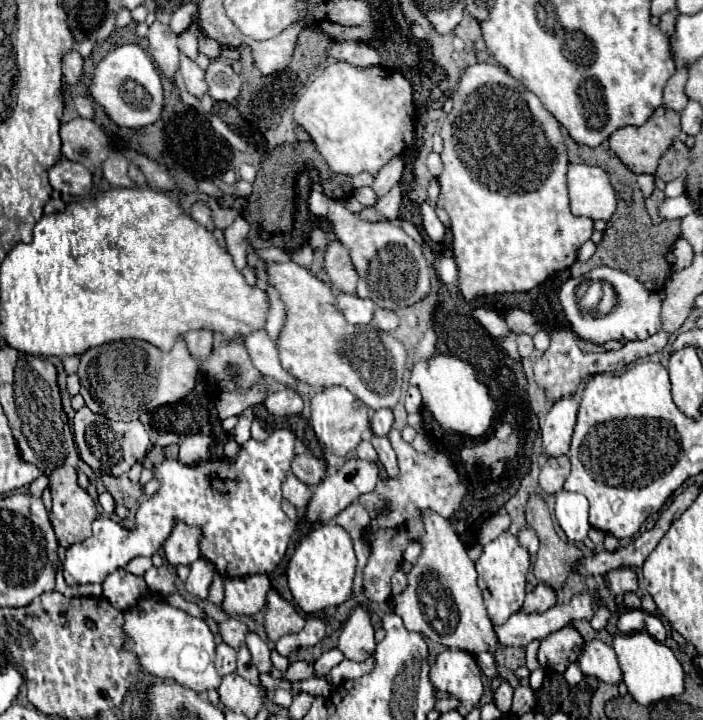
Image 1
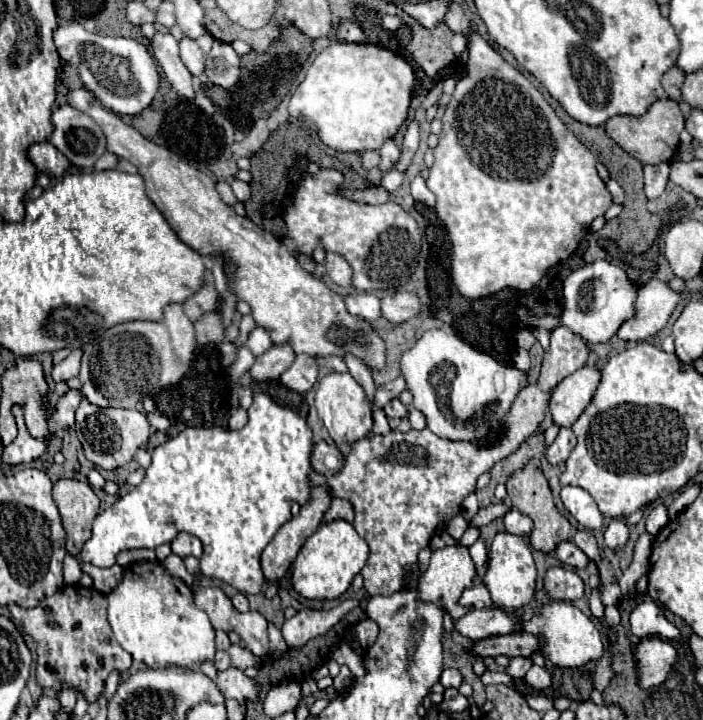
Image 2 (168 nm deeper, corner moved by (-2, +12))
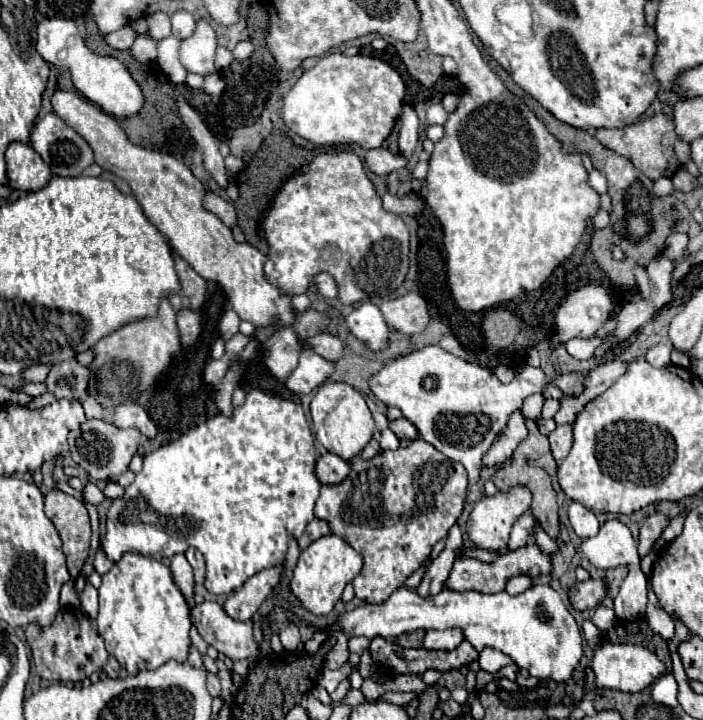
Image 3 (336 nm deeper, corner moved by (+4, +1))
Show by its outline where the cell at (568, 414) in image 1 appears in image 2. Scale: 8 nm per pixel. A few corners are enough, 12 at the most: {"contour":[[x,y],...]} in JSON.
{"contour":[[585,366],[557,384],[553,424],[569,428],[597,390],[599,370]]}

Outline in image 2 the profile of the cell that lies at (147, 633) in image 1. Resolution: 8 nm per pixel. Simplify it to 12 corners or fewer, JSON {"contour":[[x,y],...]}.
{"contour":[[137,562],[109,598],[117,642],[195,670],[215,630],[183,580]]}

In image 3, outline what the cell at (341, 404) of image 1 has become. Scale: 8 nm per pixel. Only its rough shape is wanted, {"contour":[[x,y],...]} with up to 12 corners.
{"contour":[[323,383],[311,401],[315,437],[345,461],[375,431],[363,395]]}

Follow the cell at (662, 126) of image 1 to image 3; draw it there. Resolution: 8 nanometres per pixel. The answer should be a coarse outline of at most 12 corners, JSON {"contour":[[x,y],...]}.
{"contour":[[673,119],[593,133],[649,179],[673,177]]}

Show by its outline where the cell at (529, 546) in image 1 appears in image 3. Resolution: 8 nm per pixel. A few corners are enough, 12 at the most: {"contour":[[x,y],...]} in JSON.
{"contour":[[525,485],[479,499],[469,541],[505,549],[513,523],[531,507]]}

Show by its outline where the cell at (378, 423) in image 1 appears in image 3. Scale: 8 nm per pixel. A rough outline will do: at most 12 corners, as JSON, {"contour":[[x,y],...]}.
{"contour":[[405,417],[391,421],[391,429],[399,439],[419,437],[417,427]]}

